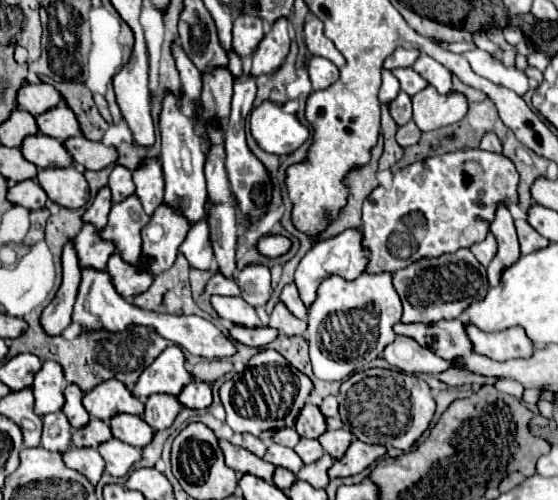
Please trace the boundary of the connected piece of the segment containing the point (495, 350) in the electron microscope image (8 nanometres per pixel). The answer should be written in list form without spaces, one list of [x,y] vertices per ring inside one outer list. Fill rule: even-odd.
[[[467,326],[467,336],[473,342],[475,352],[485,354],[491,360],[505,362],[511,358],[531,358],[535,352],[533,342],[523,328],[507,328],[503,332],[481,332],[475,326]]]

